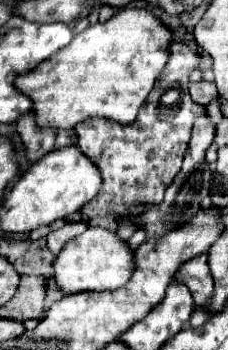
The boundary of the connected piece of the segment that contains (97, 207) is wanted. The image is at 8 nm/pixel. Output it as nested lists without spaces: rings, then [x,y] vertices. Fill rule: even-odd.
[[[171,47],[169,63],[157,77],[135,123],[121,127],[109,123],[109,119],[85,119],[75,127],[75,145],[93,161],[103,179],[101,191],[87,203],[89,217],[133,217],[137,215],[131,213],[133,209],[161,203],[165,189],[181,171],[195,119],[207,113],[206,108],[193,103],[187,93],[189,71],[199,65],[201,57],[197,53],[187,47]]]

